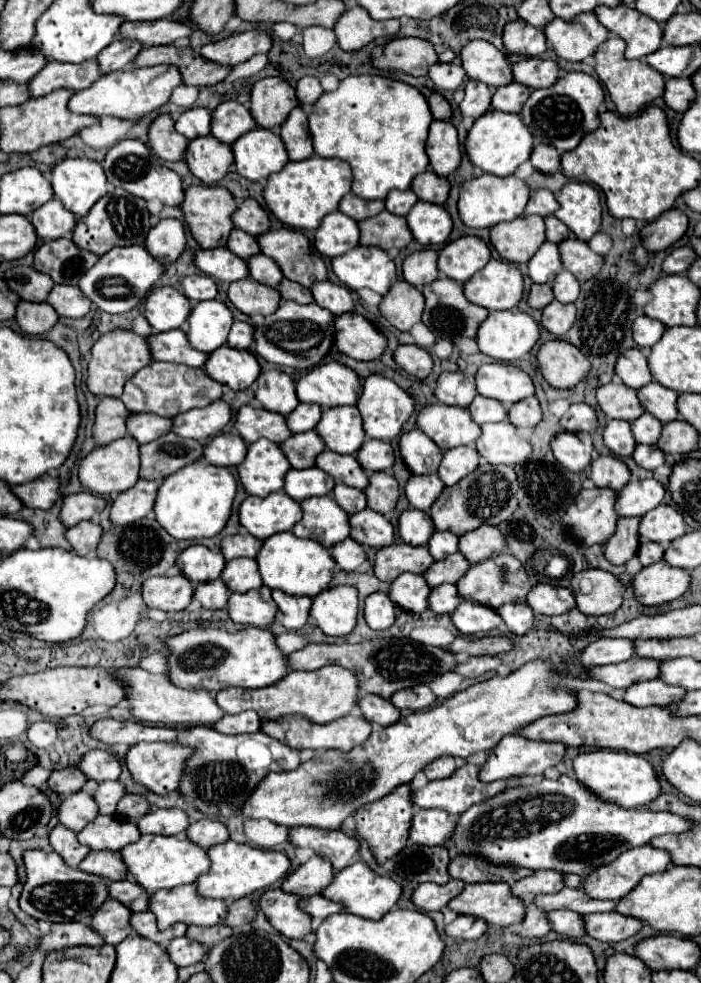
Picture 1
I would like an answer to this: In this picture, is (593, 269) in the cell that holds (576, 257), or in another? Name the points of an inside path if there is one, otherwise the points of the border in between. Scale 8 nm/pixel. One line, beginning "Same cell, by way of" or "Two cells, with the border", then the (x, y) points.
Same cell, by way of (583, 266)

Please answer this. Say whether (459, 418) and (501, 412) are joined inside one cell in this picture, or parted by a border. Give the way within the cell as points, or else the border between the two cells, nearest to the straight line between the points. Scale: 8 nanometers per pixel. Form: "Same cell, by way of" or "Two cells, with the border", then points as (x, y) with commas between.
Two cells, with the border (469, 408), (473, 421), (476, 421), (481, 426)

